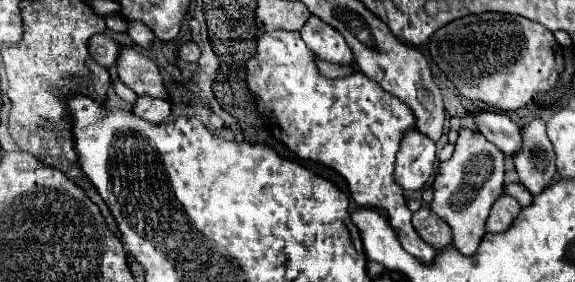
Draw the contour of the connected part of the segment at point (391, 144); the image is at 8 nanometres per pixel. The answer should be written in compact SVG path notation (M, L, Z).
M273 31L257 37L257 53L247 63L247 89L257 113L291 153L303 161L321 163L337 171L349 185L359 207L387 213L389 225L397 233L401 247L417 259L429 263L435 249L427 245L411 225L403 189L395 181L395 155L405 131L417 127L413 111L397 97L387 95L379 83L357 73L357 77L327 79L319 75L317 59L307 49L299 31Z

